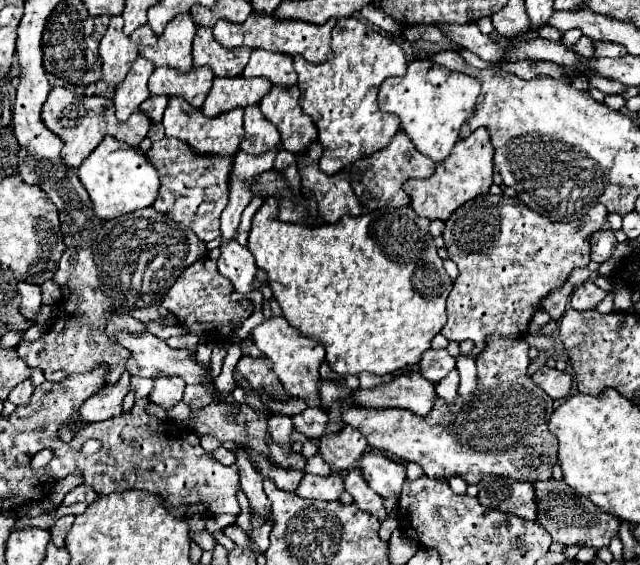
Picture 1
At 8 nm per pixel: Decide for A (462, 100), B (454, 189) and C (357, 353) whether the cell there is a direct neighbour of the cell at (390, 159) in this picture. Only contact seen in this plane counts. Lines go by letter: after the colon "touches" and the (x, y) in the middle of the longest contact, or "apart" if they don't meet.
A: touches (417, 147)
B: touches (416, 177)
C: touches (387, 206)

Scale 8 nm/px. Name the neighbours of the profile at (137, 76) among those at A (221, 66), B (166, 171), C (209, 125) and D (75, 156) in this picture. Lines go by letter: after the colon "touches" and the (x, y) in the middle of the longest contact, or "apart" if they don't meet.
A: apart
B: apart
C: apart
D: touches (115, 113)

